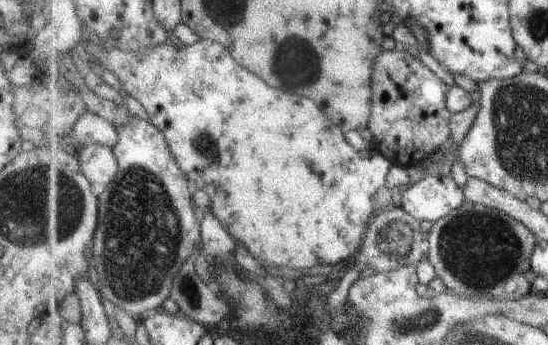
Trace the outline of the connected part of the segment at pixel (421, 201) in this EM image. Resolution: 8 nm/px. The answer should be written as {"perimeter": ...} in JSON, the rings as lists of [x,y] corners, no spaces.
{"perimeter":[[[429,175],[411,185],[401,195],[401,207],[418,221],[429,221],[432,225],[448,216],[452,211],[459,209],[465,203],[463,187],[453,179],[452,175]]]}

